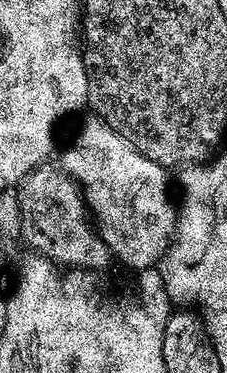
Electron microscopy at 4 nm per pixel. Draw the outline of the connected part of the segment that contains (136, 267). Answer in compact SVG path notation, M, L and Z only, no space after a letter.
M88 116L80 126L76 139L64 150L64 155L58 159L64 173L80 185L84 192L84 200L88 204L91 217L100 232L100 239L108 246L109 253L124 266L129 266L133 272L151 270L163 258L172 239L176 237L178 221L178 206L174 194L168 191L168 174L165 167L159 166L154 160L142 156L126 136L114 132L110 124L101 118Z

